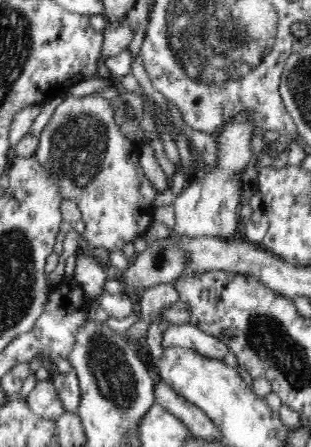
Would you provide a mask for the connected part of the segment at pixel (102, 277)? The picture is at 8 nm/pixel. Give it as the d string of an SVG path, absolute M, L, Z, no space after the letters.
M87 253L77 254L77 266L74 277L89 298L99 298L105 294L105 282L113 275L113 272L101 265L93 256Z

